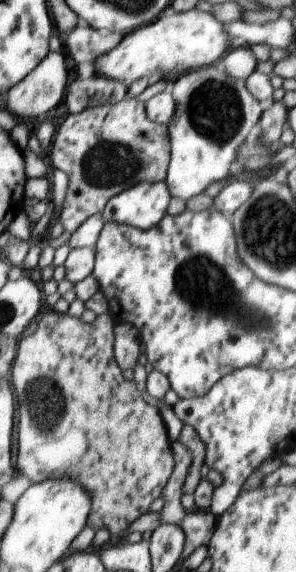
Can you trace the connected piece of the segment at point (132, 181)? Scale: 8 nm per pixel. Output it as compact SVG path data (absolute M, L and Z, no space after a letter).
M125 97L119 104L69 114L58 128L48 162L69 175L67 200L59 219L64 230L73 234L93 216L102 217L114 196L141 182L165 181L172 162L172 136L168 125L149 118L144 102Z

